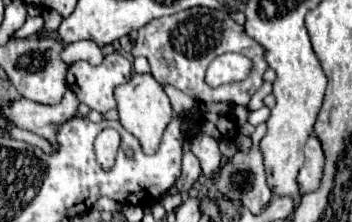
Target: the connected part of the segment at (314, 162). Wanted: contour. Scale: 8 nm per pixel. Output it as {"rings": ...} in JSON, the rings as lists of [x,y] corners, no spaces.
{"rings":[[[314,134],[306,142],[304,156],[306,160],[302,170],[298,172],[298,186],[300,186],[300,192],[312,192],[320,186],[322,168],[324,168],[324,154],[320,148],[320,140],[316,140]]]}

